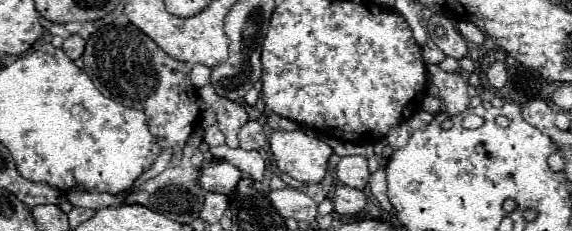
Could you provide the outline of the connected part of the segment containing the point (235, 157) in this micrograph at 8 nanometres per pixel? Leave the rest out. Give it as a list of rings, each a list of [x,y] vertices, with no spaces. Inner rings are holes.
[[[217,145],[211,149],[211,155],[215,159],[225,159],[231,165],[235,165],[241,173],[245,173],[247,177],[251,177],[255,183],[259,183],[259,179],[263,177],[265,171],[265,163],[261,159],[261,155],[257,151],[245,151],[245,149],[231,149],[227,145]]]

